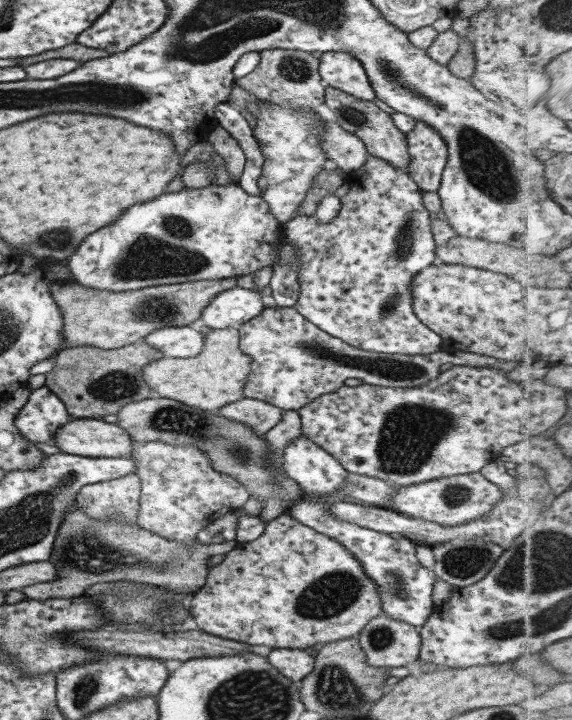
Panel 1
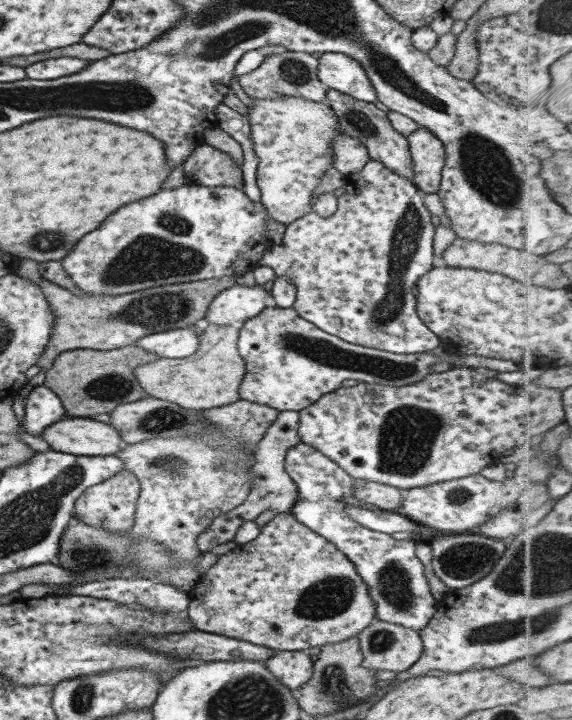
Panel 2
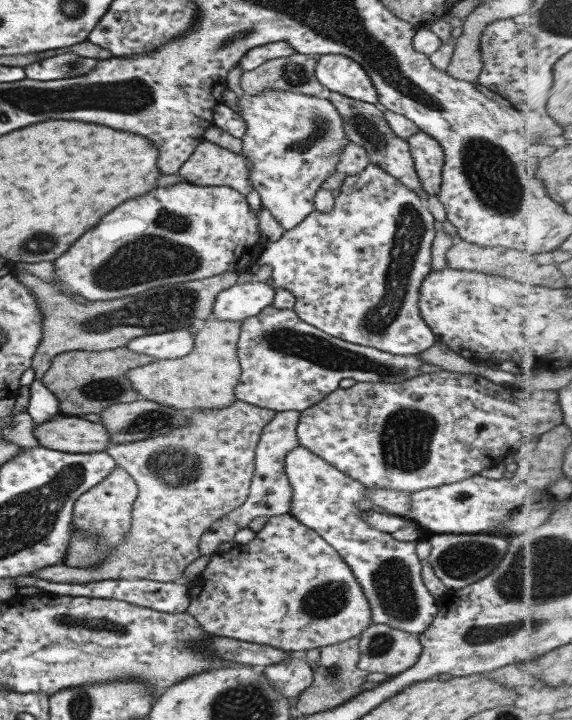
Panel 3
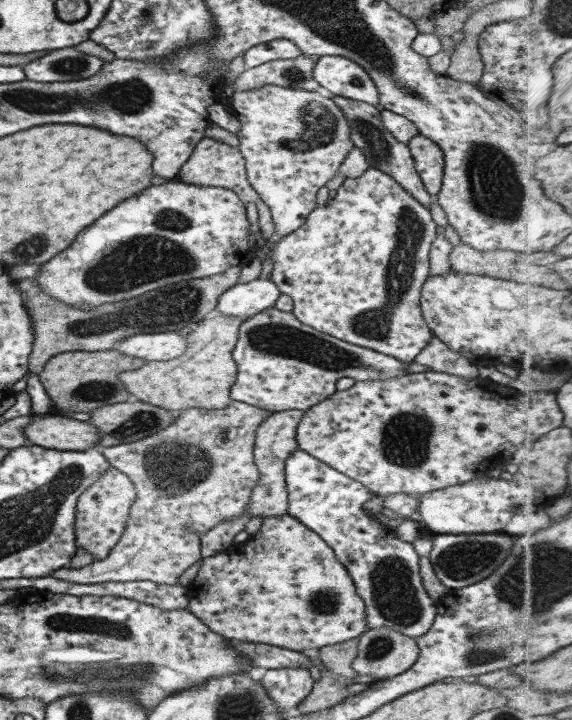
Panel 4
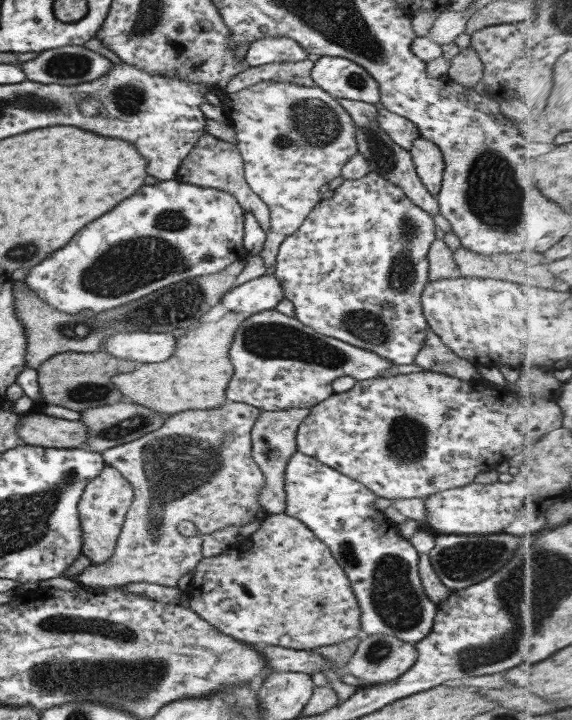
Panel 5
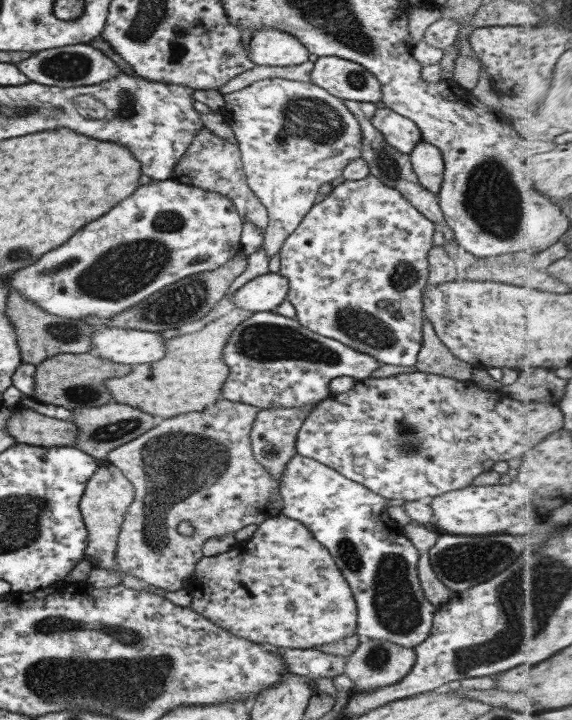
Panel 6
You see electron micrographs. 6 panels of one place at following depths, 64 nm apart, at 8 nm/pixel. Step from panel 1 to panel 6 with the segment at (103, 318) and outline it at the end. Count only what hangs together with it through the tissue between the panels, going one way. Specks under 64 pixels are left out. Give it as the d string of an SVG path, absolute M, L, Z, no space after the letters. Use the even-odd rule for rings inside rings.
M242 250L222 267L204 271L177 280L155 292L142 302L116 314L115 318L102 320L109 328L139 329L146 332L161 333L163 330L179 328L184 324L201 320L203 316L228 293L231 284L240 276L248 265L248 256ZM10 291L6 313L10 323L15 328L16 340L20 344L20 356L24 363L38 365L43 360L59 354L84 354L90 352L91 328L85 320L61 318L48 314L36 304L26 300L20 292Z

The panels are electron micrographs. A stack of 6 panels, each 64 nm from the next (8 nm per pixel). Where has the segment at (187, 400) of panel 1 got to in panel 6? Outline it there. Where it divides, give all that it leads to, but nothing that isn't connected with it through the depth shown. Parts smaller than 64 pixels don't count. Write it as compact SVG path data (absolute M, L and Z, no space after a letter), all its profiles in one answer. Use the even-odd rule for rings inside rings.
M235 306L219 320L210 322L198 332L166 339L166 353L162 359L135 365L127 375L104 381L110 396L118 404L128 404L164 419L184 412L202 412L222 398L222 387L230 373L228 364L224 364L224 345L228 343L230 334L250 316L250 311Z

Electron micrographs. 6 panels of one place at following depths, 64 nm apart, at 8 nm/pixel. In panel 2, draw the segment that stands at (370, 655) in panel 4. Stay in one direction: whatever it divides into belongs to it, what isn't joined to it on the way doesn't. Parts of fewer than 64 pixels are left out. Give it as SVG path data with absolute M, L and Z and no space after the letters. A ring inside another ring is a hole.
M376 618L360 632L358 637L363 656L363 668L371 669L374 672L392 671L402 674L408 671L420 658L423 650L423 642L419 631Z

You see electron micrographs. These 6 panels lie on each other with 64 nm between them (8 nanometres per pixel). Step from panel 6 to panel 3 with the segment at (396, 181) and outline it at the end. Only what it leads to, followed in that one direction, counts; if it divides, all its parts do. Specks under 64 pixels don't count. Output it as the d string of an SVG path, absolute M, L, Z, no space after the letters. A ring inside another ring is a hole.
M327 92L325 95L328 100L332 101L334 107L340 117L344 121L344 132L348 137L348 140L356 142L363 146L367 152L369 162L376 164L383 168L390 176L394 176L406 186L411 189L412 192L420 194L422 198L427 199L428 195L425 193L420 184L419 174L415 171L415 164L410 152L408 141L398 138L386 118L384 118L384 112L376 108L374 104L368 102L362 102L361 100L354 100L354 98L348 98L348 96L342 96L338 92Z

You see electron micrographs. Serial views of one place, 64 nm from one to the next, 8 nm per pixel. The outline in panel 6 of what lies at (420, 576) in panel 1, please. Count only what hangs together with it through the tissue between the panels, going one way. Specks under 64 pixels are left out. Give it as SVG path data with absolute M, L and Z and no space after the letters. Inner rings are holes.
M298 453L286 464L278 491L283 501L281 514L307 526L314 538L329 550L342 576L346 578L358 610L356 635L361 639L390 640L402 648L422 644L430 634L433 616L438 608L424 596L417 573L419 550L405 535L403 527L388 514L387 498L350 480L336 469Z

